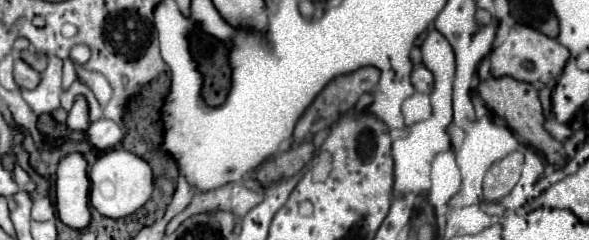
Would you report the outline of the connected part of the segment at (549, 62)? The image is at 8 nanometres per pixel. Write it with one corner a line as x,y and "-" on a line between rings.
515,25
509,33
509,37
491,51
491,73
493,77
513,77
517,81
525,83
549,83
553,79
559,79
563,73
563,67
569,61
569,49
563,47
559,41
531,29
525,25

